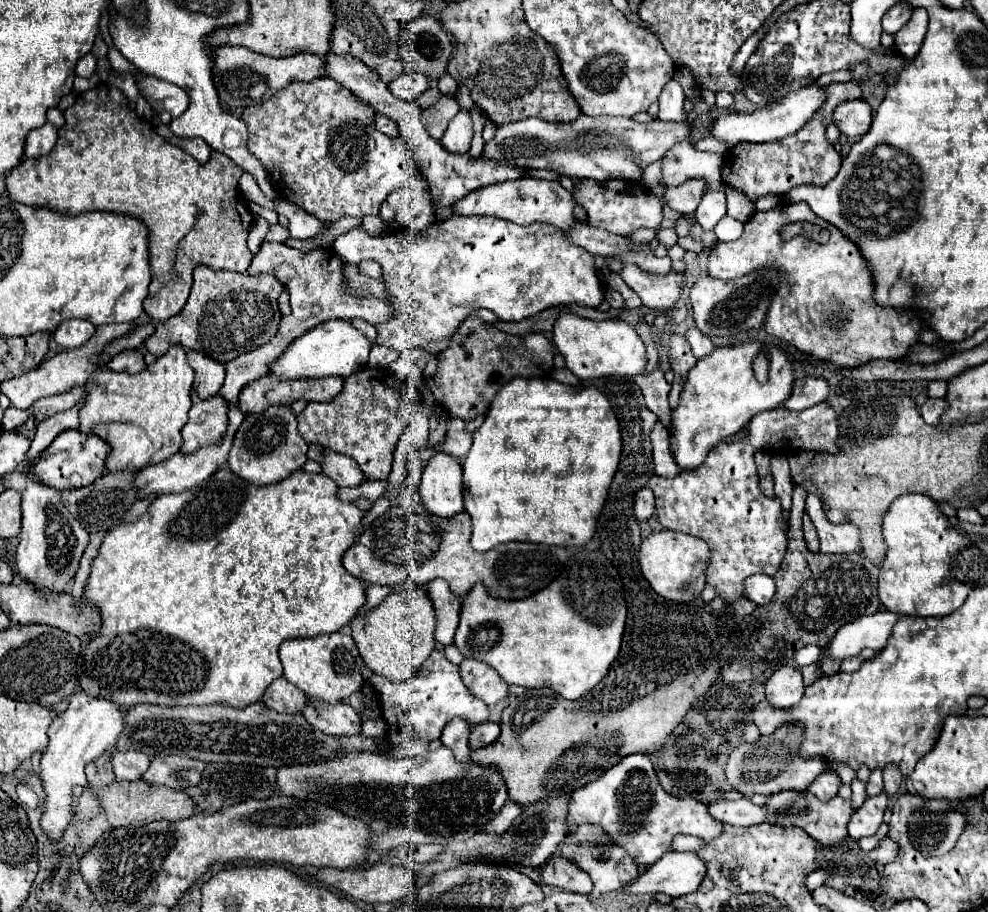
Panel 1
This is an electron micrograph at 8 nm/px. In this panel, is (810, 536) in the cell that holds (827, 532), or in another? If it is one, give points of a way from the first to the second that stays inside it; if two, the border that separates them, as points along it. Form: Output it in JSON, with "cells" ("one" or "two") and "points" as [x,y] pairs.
{"cells":"two","points":[[805,515],[807,515],[807,517],[810,517],[810,520],[814,523],[814,526],[816,527],[816,532],[818,533],[820,543],[819,551]]}

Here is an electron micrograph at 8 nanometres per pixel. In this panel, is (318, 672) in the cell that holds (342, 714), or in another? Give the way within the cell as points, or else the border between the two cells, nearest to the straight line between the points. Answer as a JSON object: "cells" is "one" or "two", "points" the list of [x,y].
{"cells":"two","points":[[307,697],[316,697],[322,699],[323,701],[331,703],[346,700]]}

